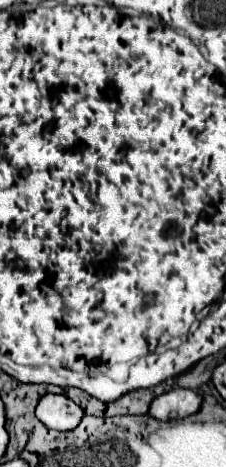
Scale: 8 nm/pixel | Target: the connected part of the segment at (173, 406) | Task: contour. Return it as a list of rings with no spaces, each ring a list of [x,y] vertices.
[[[172,389],[152,399],[148,413],[158,421],[176,421],[196,413],[200,409],[200,403],[202,399],[196,391]]]

